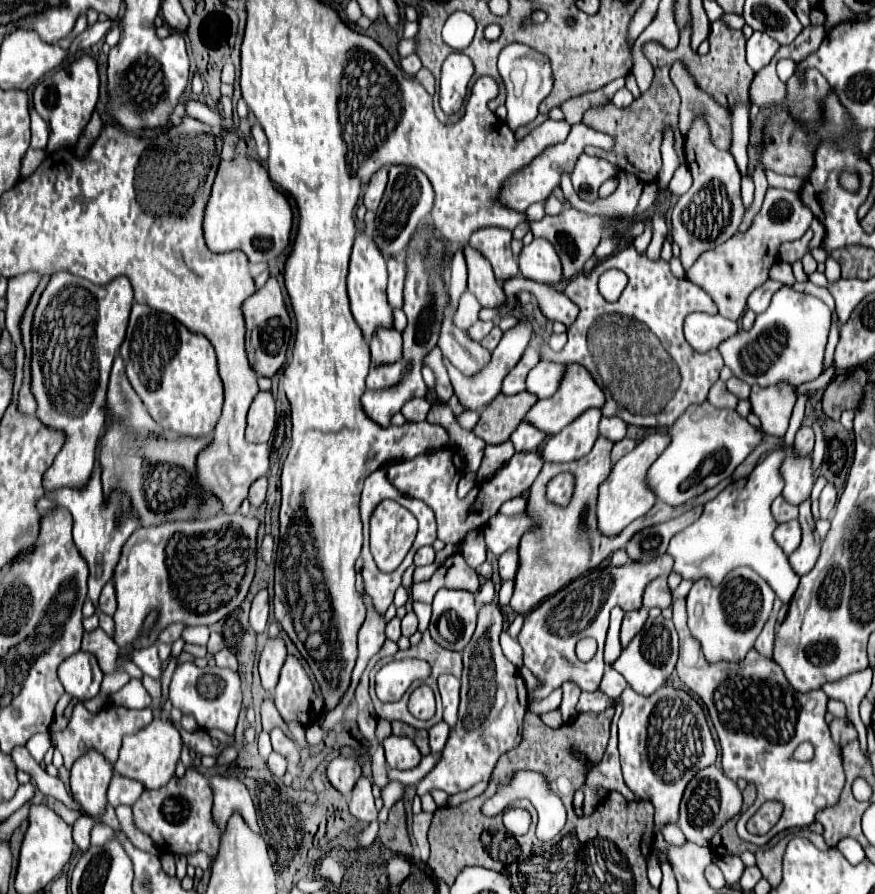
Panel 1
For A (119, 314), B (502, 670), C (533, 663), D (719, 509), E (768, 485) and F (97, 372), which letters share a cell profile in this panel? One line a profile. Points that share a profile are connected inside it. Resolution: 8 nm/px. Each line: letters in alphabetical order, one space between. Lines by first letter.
A F
B
C
D E

